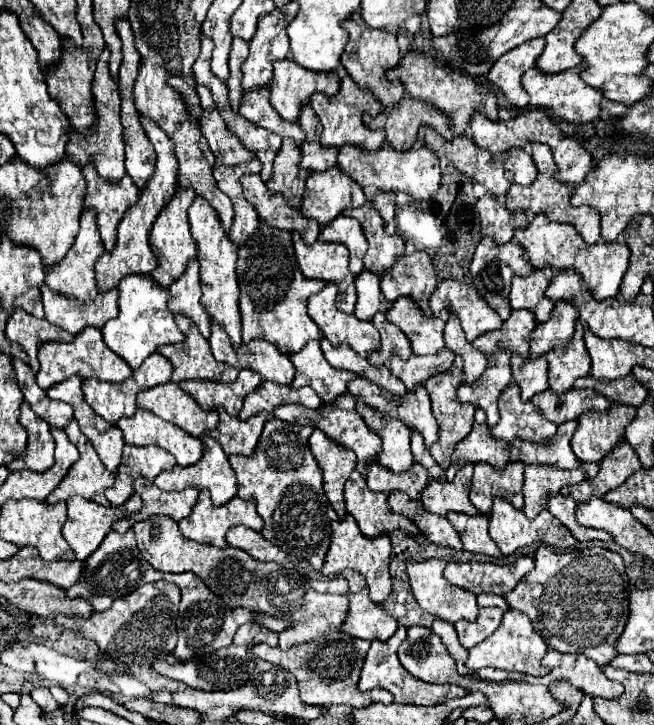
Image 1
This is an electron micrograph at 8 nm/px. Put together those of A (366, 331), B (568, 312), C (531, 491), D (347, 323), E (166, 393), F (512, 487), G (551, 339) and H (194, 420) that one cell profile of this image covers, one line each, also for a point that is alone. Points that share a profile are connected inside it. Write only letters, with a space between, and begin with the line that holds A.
A D
B G
C
E H
F

